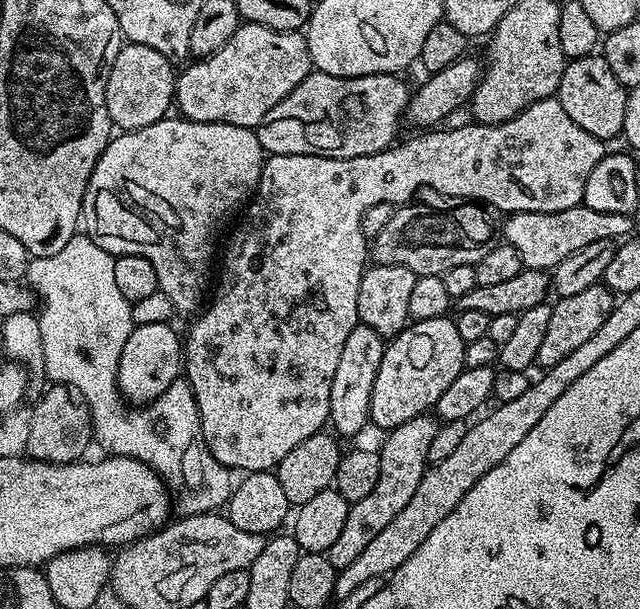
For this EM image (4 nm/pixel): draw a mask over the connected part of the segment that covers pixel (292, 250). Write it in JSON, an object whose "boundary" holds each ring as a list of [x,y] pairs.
{"boundary":[[[556,98],[548,100],[541,100],[540,102],[532,102],[532,106],[528,106],[520,114],[516,114],[508,122],[503,124],[479,124],[472,122],[468,126],[460,126],[460,130],[448,130],[442,128],[441,130],[426,130],[420,135],[414,136],[411,140],[406,140],[395,143],[389,148],[385,148],[383,152],[376,154],[368,154],[360,158],[348,158],[347,160],[337,160],[331,156],[301,156],[300,154],[288,154],[287,156],[271,156],[265,157],[262,173],[258,179],[258,187],[254,190],[252,199],[245,205],[244,213],[246,217],[242,220],[242,225],[235,230],[230,236],[230,245],[226,248],[226,257],[222,260],[222,277],[218,280],[218,289],[214,292],[214,301],[197,317],[198,321],[190,328],[190,333],[185,333],[184,336],[184,379],[189,384],[192,394],[196,398],[196,406],[200,414],[200,426],[204,434],[204,442],[206,449],[212,454],[212,458],[216,458],[216,462],[220,462],[223,468],[237,470],[239,473],[249,474],[251,472],[269,472],[277,469],[278,463],[284,458],[284,454],[289,454],[291,450],[296,450],[296,446],[300,446],[300,442],[304,442],[304,438],[312,438],[312,434],[323,431],[327,427],[330,419],[330,395],[332,394],[332,378],[336,378],[336,365],[340,362],[340,354],[344,351],[344,341],[347,340],[348,334],[352,334],[352,330],[360,323],[358,318],[358,299],[360,298],[360,282],[362,281],[362,274],[366,271],[368,264],[368,238],[362,232],[362,216],[365,214],[367,208],[376,206],[377,204],[393,204],[395,206],[402,206],[407,203],[408,198],[413,194],[417,188],[422,188],[427,184],[434,192],[439,192],[442,196],[455,196],[453,199],[458,202],[477,202],[482,206],[489,206],[491,209],[499,208],[502,214],[509,214],[512,212],[559,212],[560,210],[568,210],[569,208],[577,208],[582,204],[584,198],[584,185],[588,182],[588,174],[592,174],[592,170],[596,167],[596,162],[600,162],[602,156],[607,155],[607,145],[600,138],[596,138],[592,134],[588,134],[588,130],[576,126],[576,122],[572,122],[572,118],[568,118],[568,110],[564,110],[564,106],[560,106],[560,102]]]}

